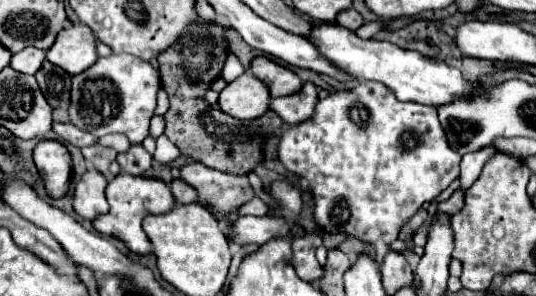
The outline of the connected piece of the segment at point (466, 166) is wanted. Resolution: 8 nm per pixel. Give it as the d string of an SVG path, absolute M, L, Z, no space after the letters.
M485 147L485 149L479 149L475 153L469 153L461 159L461 187L463 189L469 189L473 185L473 181L479 177L483 165L493 157L497 155L499 151L493 149L493 147Z

